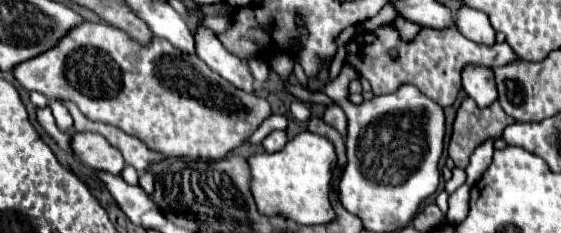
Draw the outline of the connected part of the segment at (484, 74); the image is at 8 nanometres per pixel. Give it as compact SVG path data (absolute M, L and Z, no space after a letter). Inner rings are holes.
M465 66L465 70L461 72L461 78L463 78L463 90L477 102L479 108L485 108L497 100L495 76L491 68Z

